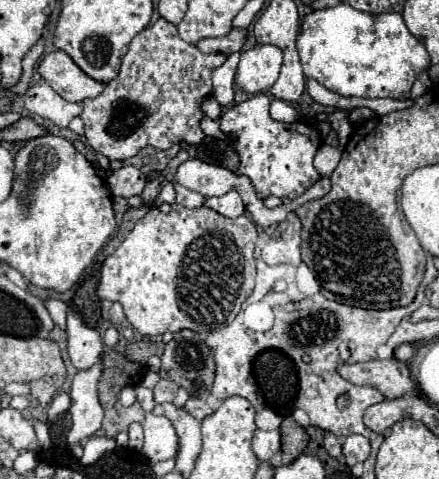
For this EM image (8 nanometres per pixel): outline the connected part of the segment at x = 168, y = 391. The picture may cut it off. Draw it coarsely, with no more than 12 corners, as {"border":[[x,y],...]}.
{"border":[[160,379],[154,387],[154,401],[174,401],[178,385]]}

